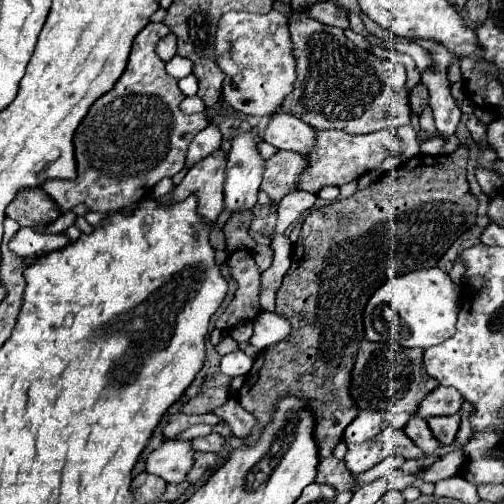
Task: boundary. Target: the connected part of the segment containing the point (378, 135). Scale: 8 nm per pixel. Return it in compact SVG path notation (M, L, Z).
M337 129L317 131L317 147L307 155L307 169L299 175L299 189L307 193L319 193L325 185L343 185L359 179L383 163L387 155L401 155L399 139L393 131L375 131L367 135L351 135Z

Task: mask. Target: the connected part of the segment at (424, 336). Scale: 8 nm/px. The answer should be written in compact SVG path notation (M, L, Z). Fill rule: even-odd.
M439 267L419 269L401 277L393 277L381 285L365 305L365 339L429 349L447 341L455 333L455 321L461 303L463 291Z

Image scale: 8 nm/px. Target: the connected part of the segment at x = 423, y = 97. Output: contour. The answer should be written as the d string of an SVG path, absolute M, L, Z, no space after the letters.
M415 85L413 91L411 91L411 107L417 115L421 115L423 107L429 107L429 93L427 93L427 87L423 85Z

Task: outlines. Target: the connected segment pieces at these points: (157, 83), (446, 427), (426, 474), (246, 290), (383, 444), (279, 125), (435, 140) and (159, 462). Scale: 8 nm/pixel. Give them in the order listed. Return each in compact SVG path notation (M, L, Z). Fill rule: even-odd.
M149 23L145 25L131 47L129 63L119 81L113 85L111 91L107 91L103 97L91 105L87 111L87 117L81 121L79 129L75 131L75 161L77 161L78 175L73 181L53 179L45 181L41 187L59 207L61 213L73 209L79 203L85 203L91 207L91 211L115 211L123 205L131 205L135 201L141 201L149 195L151 187L161 181L163 177L173 177L183 169L185 153L193 137L209 125L209 119L205 113L199 115L185 115L179 109L179 103L185 99L181 89L177 87L177 79L169 77L165 73L165 63L155 55L155 45L161 37L169 33L169 27L163 23Z
M459 413L451 415L451 417L431 417L431 419L427 419L427 423L433 431L433 437L441 445L447 445L447 443L455 441L455 435L457 435L459 425L461 425L461 417L459 417Z
M453 451L445 457L437 459L435 463L427 465L423 471L417 473L417 477L425 479L425 481L431 481L431 483L435 483L439 479L445 479L445 477L453 477L453 475L457 475L459 467L463 465L463 459L465 459L463 451Z
M247 249L233 251L227 259L231 277L237 281L237 293L227 305L227 309L217 317L217 329L231 329L241 321L253 321L259 307L259 287L261 287L261 271L253 261L253 255Z
M385 429L383 433L379 433L379 437L373 437L365 443L349 445L345 455L345 465L349 473L359 475L395 453L401 453L407 459L427 457L427 453L423 453L411 439L405 437L403 429Z
M279 111L277 117L269 117L263 139L277 149L307 155L315 147L315 129L291 113Z
M433 136L420 146L420 152L424 155L439 155L444 144L445 142L441 137Z
M169 441L149 453L145 459L145 471L163 477L167 483L183 483L187 471L193 465L193 447L189 441Z

